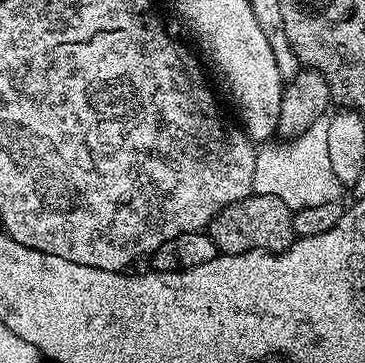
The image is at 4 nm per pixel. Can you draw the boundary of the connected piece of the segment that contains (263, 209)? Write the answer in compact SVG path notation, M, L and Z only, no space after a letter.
M252 192L251 196L222 209L205 231L213 239L220 253L247 253L250 249L279 253L296 240L292 212L284 201L277 199L277 195L261 195Z

